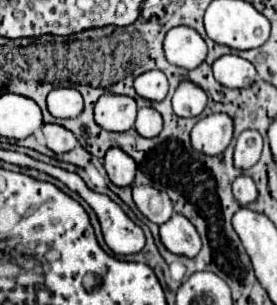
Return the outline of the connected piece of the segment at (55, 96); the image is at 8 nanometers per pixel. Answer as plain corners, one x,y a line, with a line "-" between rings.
55,89
47,97
47,109
57,119
73,119
83,111
83,97
75,89

